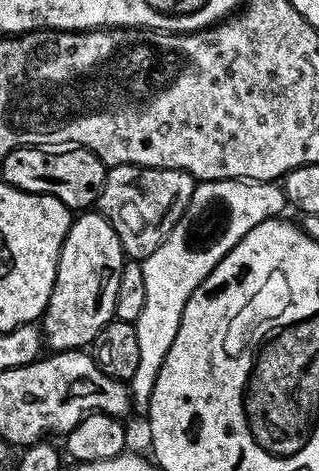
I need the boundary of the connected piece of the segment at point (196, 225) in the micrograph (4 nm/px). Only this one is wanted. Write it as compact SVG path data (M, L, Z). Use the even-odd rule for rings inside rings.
M220 179L219 181L198 181L192 191L192 199L188 199L188 207L184 215L172 227L172 231L141 262L144 271L144 311L133 321L136 327L136 339L140 339L140 364L136 366L136 375L128 382L130 395L135 406L149 406L152 387L156 383L156 375L168 355L168 347L172 347L172 339L176 339L177 320L150 321L152 313L174 313L181 315L192 291L200 287L211 271L260 223L269 217L285 214L288 209L286 192L281 184L272 181L237 181L236 179Z

